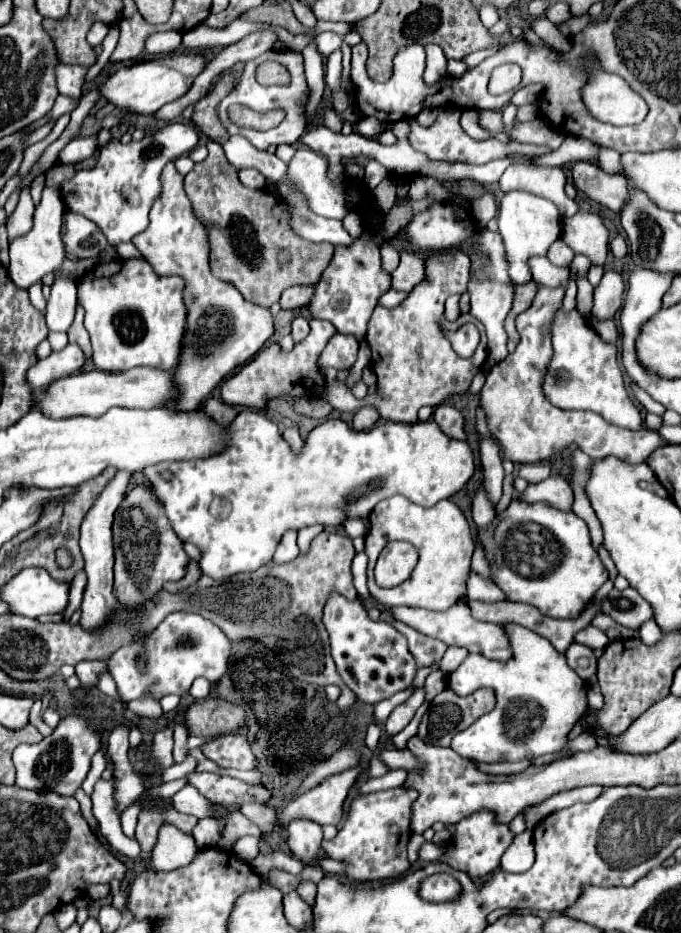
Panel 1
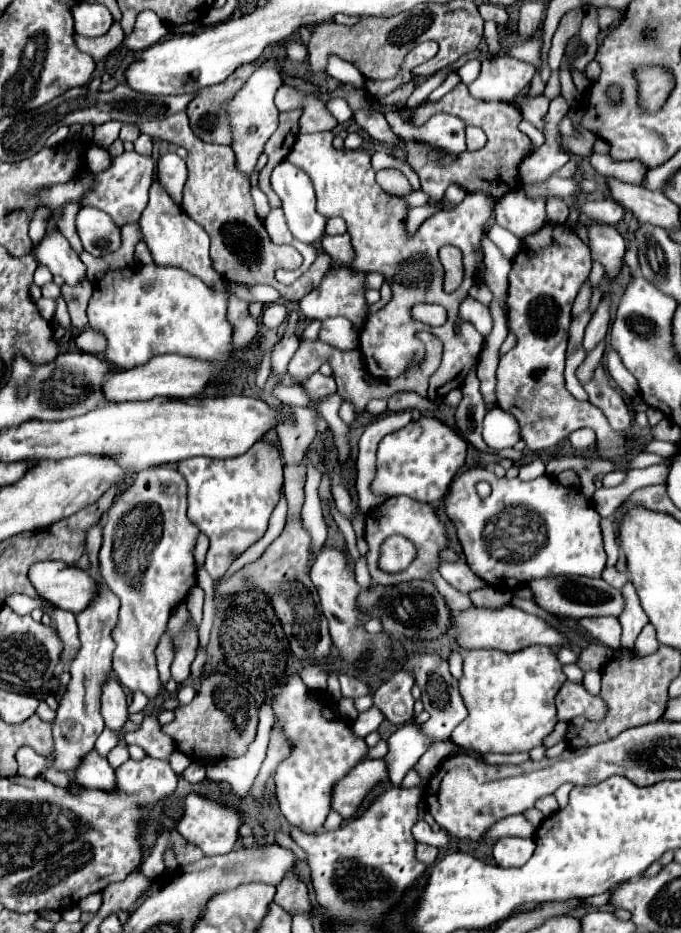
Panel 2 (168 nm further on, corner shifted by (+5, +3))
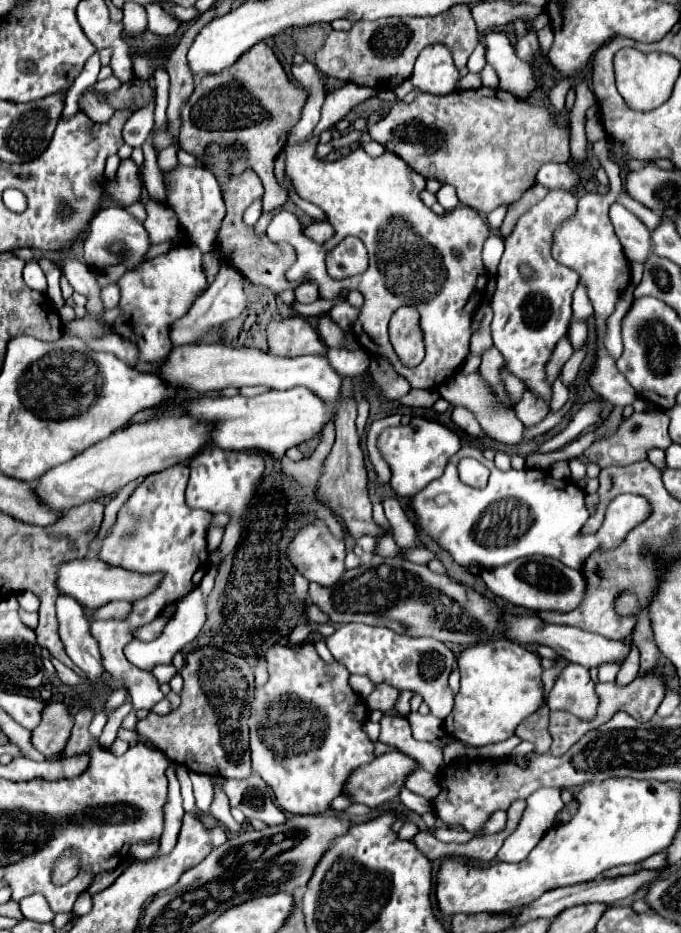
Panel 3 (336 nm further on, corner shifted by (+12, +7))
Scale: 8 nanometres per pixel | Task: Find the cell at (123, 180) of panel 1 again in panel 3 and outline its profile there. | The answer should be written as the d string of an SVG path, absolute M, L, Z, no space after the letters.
M126 159L118 167L116 181L106 183L106 193L108 197L120 201L124 207L132 205L140 197L140 185L142 185L142 175L140 169L132 159Z

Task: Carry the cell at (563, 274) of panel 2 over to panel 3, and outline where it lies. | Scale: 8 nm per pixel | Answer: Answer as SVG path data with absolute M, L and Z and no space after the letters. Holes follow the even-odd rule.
M552 189L548 195L526 211L514 231L504 239L504 255L498 267L498 287L492 297L492 341L506 359L506 367L512 375L520 377L530 391L540 393L550 401L552 389L546 383L544 367L556 347L556 343L568 333L572 319L572 293L578 287L578 273L556 263L550 255L554 229L574 215L578 197L572 191ZM528 263L534 269L534 279L522 283L520 265Z

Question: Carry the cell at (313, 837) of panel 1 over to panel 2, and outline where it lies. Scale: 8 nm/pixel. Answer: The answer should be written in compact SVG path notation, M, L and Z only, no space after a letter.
M299 675L287 677L283 689L273 699L273 711L283 721L283 729L287 737L295 743L293 753L277 767L275 785L281 813L289 821L289 825L297 827L303 833L317 833L325 817L329 813L331 789L333 785L349 773L359 761L363 761L367 745L363 739L351 733L349 721L335 719L325 721L321 717L321 707L325 703L325 695L311 693Z

